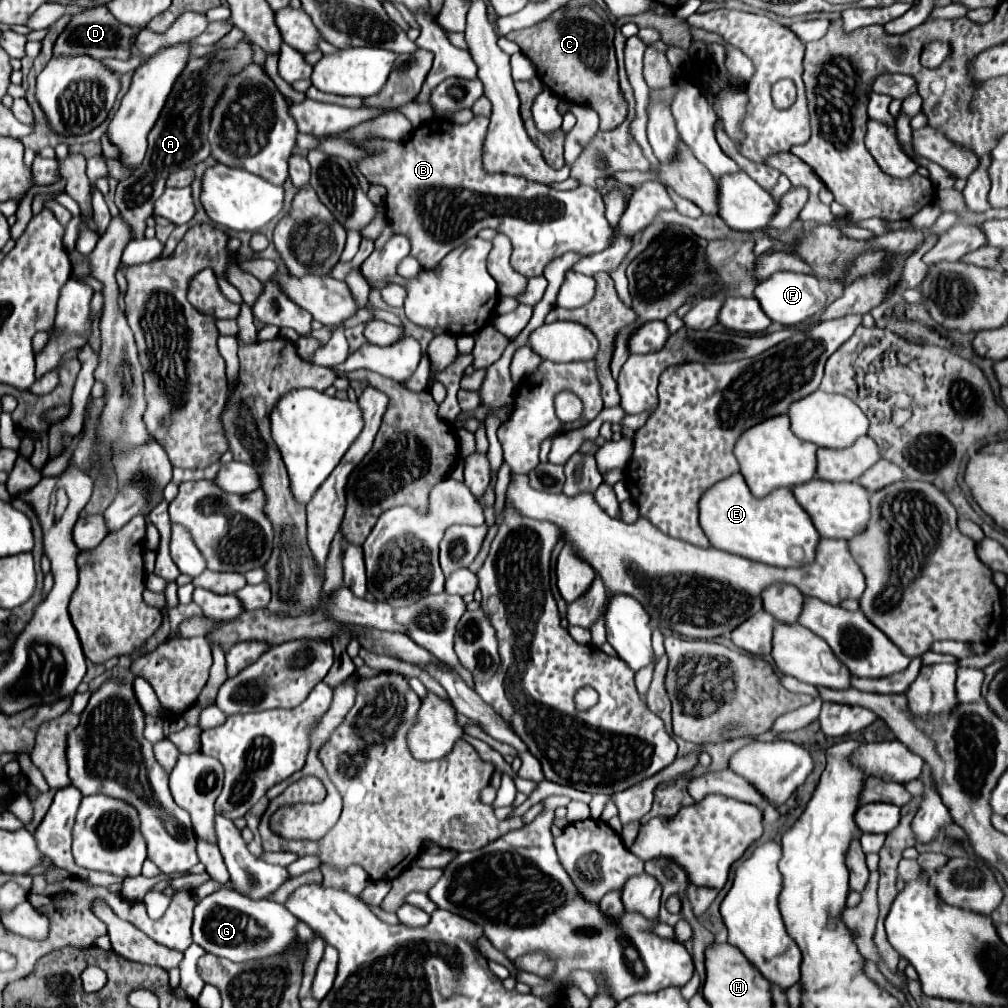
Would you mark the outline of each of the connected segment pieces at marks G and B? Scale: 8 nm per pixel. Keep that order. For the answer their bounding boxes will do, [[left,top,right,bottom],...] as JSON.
[[193,888,297,962],[357,116,675,278]]

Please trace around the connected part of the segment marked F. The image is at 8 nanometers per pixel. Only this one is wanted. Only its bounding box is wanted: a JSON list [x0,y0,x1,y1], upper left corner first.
[753,272,827,326]

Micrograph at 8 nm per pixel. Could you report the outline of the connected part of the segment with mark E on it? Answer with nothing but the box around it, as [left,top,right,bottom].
[699,472,819,568]

